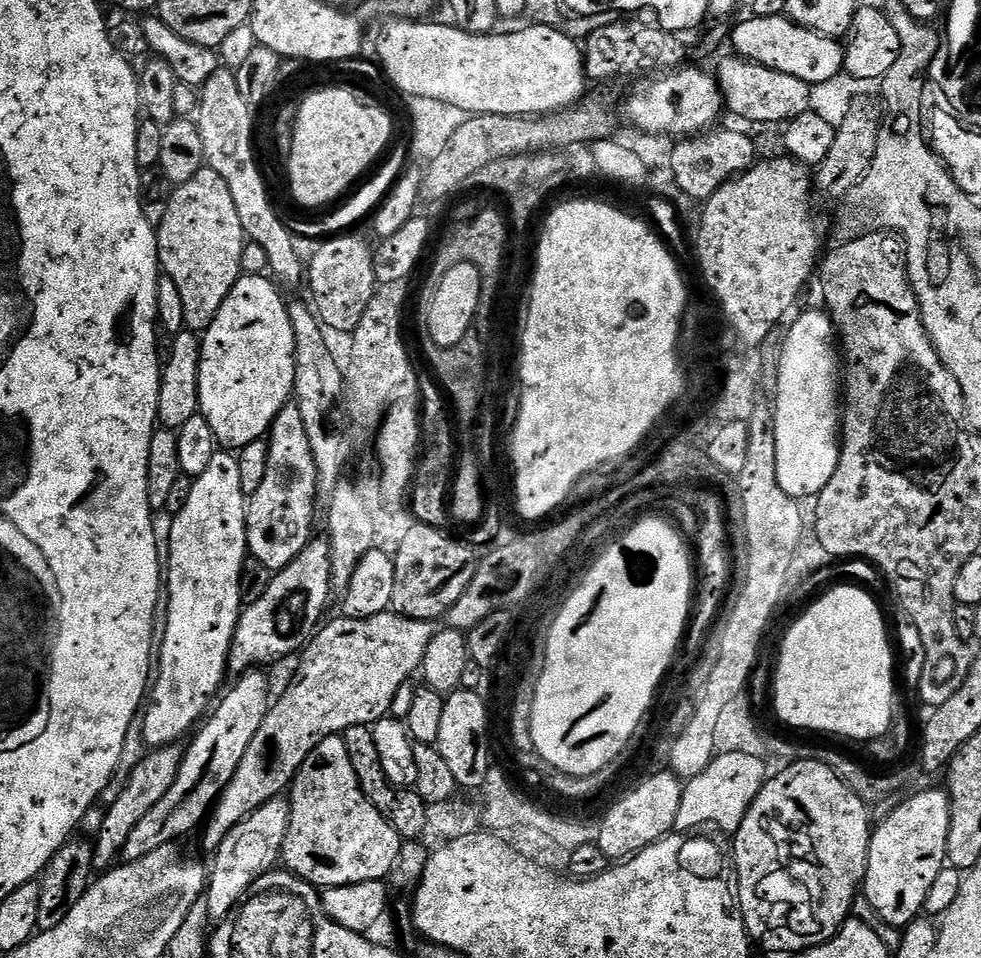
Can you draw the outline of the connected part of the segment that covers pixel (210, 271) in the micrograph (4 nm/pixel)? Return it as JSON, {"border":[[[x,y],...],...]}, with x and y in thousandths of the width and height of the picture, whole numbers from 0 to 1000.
{"border":[[[213,173],[207,174],[196,189],[182,193],[177,200],[175,210],[171,209],[169,213],[171,224],[165,230],[165,235],[171,241],[171,259],[175,262],[175,272],[172,276],[170,272],[169,284],[177,295],[188,296],[188,305],[192,305],[192,322],[217,334],[248,285],[247,267],[251,245],[247,230],[235,194],[231,192],[230,186],[226,186],[226,182]]]}

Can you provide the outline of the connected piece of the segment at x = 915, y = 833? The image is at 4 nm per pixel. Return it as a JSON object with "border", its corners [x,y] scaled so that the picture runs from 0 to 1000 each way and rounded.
{"border":[[[965,826],[958,827],[938,827],[935,831],[930,831],[927,835],[922,835],[898,860],[892,861],[889,870],[889,878],[887,879],[887,887],[885,888],[885,907],[881,913],[881,922],[879,924],[879,935],[885,938],[885,944],[912,971],[919,971],[927,965],[928,961],[935,959],[943,951],[945,935],[949,931],[949,926],[952,925],[953,918],[960,912],[962,906],[966,902],[966,876],[968,875],[968,866],[970,865],[970,836]]]}

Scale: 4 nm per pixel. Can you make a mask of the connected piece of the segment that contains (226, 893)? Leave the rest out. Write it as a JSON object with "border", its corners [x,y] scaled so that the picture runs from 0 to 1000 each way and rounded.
{"border":[[[282,833],[269,839],[255,855],[245,861],[236,885],[232,904],[227,908],[222,924],[217,924],[216,950],[220,954],[233,954],[244,947],[254,934],[255,928],[271,911],[286,901],[288,887],[300,863],[300,846],[292,837]]]}

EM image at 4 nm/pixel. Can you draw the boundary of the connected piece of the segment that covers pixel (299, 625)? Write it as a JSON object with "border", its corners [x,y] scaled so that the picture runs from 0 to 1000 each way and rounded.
{"border":[[[320,562],[296,587],[296,591],[284,594],[278,600],[274,612],[267,618],[262,630],[254,629],[236,674],[236,685],[255,695],[269,695],[276,689],[290,689],[302,680],[313,677],[323,660],[331,650],[330,638],[334,635],[334,625],[338,622],[339,573],[333,563]]]}

